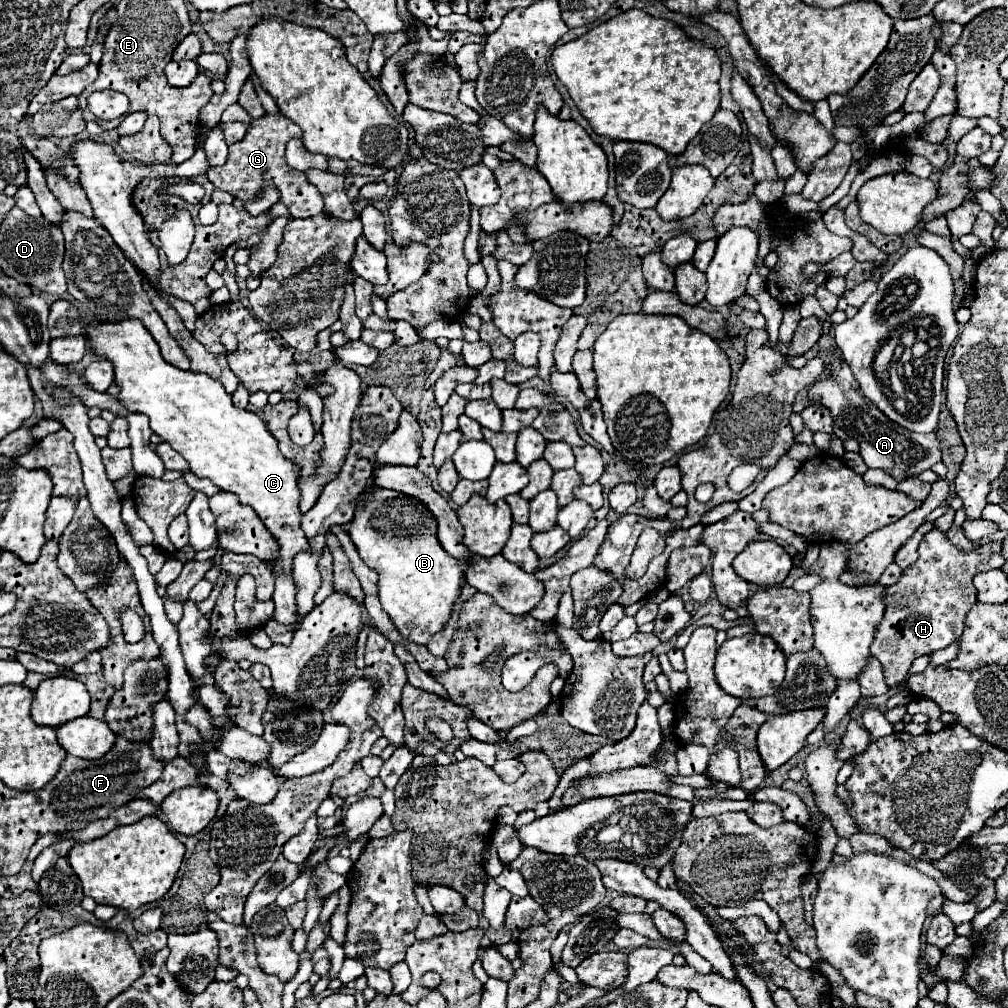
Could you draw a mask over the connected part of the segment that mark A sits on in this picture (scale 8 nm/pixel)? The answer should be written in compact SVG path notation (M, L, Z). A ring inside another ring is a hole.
M842 366L840 374L834 378L818 380L810 390L808 396L814 400L818 398L832 414L834 424L848 432L850 438L854 438L860 444L860 456L864 458L868 468L880 468L894 476L898 482L910 476L918 476L922 470L928 470L932 464L940 462L940 450L938 450L938 438L934 432L930 434L912 434L906 432L906 428L890 422L878 406L874 406L858 388L858 382L852 376L850 366Z

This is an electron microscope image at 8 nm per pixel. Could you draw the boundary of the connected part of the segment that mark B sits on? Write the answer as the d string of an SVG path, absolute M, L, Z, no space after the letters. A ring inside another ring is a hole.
M376 488L366 504L358 502L348 534L366 566L378 572L378 598L394 626L408 640L426 644L450 620L468 570L440 546L434 514L416 498Z

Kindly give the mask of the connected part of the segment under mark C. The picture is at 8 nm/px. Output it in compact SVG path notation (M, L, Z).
M90 322L88 336L92 348L114 364L116 384L120 386L118 398L122 404L132 412L146 414L150 418L152 432L180 452L196 476L206 476L220 490L234 492L240 502L250 506L262 524L266 524L266 530L270 530L280 546L278 558L270 564L276 582L272 598L276 604L274 618L286 626L294 624L298 618L292 560L296 552L302 552L308 546L306 536L300 530L302 514L298 510L298 478L302 468L282 456L276 438L258 414L240 410L232 404L232 398L222 384L206 374L194 374L168 364L142 322Z

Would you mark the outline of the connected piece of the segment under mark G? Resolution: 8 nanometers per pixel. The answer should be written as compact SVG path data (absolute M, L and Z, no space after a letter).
M272 114L272 116L262 116L258 120L252 120L250 130L246 132L246 138L242 138L242 142L236 142L230 146L226 164L212 166L208 170L208 174L206 174L208 180L216 188L230 192L234 198L238 198L242 202L258 198L258 194L262 194L262 186L266 182L274 182L274 186L278 186L278 192L280 192L280 202L284 206L288 206L292 218L310 218L310 216L320 214L324 210L320 192L306 182L306 176L302 172L298 172L286 164L284 146L290 140L290 136L300 138L302 130L282 114Z

